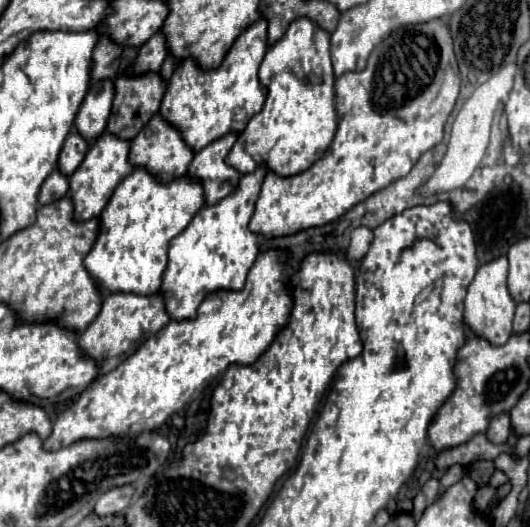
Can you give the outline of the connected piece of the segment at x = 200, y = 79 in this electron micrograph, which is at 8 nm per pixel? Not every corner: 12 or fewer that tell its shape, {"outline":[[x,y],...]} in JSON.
{"outline":[[267,21],[221,67],[185,59],[159,115],[195,153],[241,133],[265,103]]}

